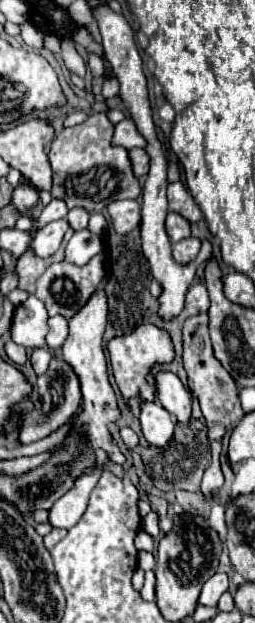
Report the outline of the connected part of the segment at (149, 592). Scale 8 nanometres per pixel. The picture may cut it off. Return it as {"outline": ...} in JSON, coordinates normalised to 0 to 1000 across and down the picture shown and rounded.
{"outline":[[[576,915],[569,918],[569,937],[561,937],[561,947],[553,947],[553,957],[584,966],[608,963],[608,918],[600,915]]]}

